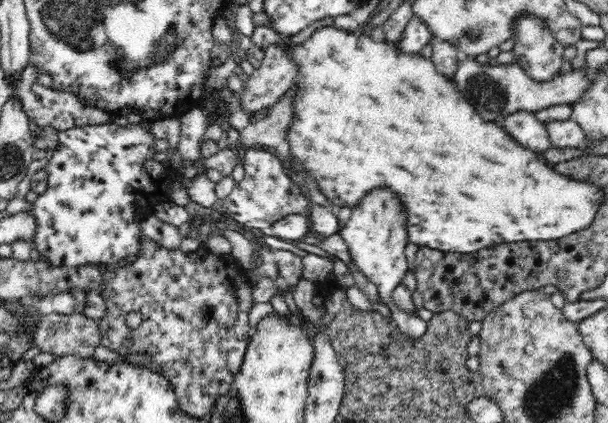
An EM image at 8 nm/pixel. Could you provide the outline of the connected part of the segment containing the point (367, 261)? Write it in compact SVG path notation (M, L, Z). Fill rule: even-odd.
M377 187L368 191L364 197L351 209L351 216L340 230L341 238L347 243L352 261L358 269L377 287L380 303L392 307L397 306L392 297L392 290L408 269L406 260L406 247L408 247L408 212L404 209L402 201L394 191L388 187Z

